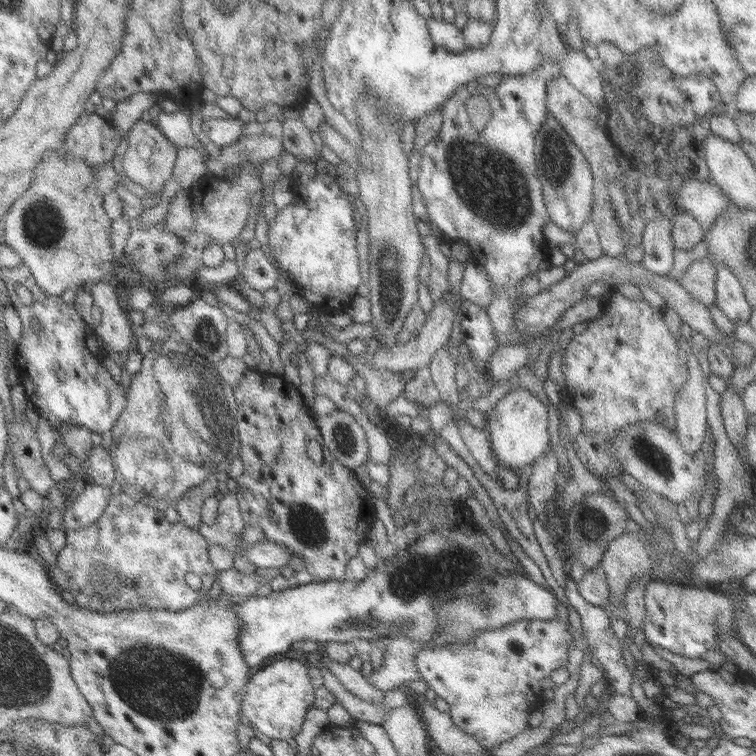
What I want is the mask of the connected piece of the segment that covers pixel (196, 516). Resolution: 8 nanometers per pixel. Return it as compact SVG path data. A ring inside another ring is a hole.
M209 474L206 479L197 486L190 489L182 495L182 497L174 503L174 509L179 515L179 522L186 527L197 530L201 523L201 505L205 498L213 495L215 490L215 478Z

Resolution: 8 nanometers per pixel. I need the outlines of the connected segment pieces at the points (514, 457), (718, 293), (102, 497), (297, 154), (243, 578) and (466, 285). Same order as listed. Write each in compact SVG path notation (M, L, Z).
M521 388L501 397L495 407L484 414L484 431L498 467L518 473L524 466L539 460L547 449L547 408L535 395Z
M723 263L715 266L714 305L732 323L747 321L751 308L743 296L741 285Z
M81 481L76 494L66 504L62 516L66 529L91 526L100 517L109 497L108 488L88 481Z
M284 116L280 120L282 128L282 148L290 152L297 161L313 163L319 159L315 156L313 140L308 139L308 131L300 119L286 119Z
M235 569L214 572L214 580L219 584L221 595L235 603L255 596L254 591L257 588L257 582L263 579L254 572L241 574Z
M467 262L461 277L461 298L485 308L490 301L491 287L485 270L474 262Z

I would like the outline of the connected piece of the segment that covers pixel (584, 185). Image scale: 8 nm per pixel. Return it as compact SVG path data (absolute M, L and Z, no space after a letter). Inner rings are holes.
M546 111L544 123L537 129L534 140L537 178L541 184L543 203L549 221L565 232L576 233L581 225L590 218L592 210L591 169L584 156L577 150L564 128Z

